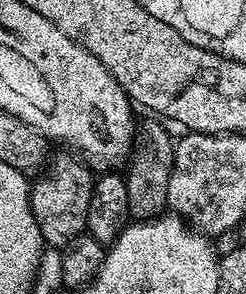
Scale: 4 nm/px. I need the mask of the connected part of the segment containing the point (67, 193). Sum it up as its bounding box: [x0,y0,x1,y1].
[29,154,95,250]

